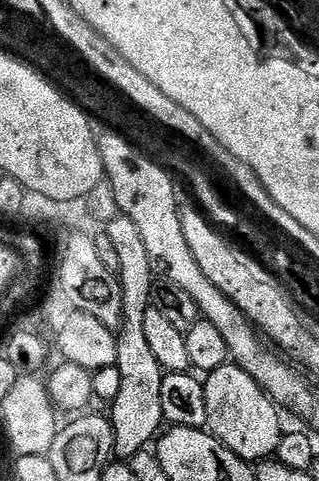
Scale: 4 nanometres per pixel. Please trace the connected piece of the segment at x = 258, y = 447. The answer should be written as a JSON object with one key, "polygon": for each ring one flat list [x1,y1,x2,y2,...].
{"polygon":[[234,363,222,365,217,371,206,374,205,384,205,407,207,408,206,428,217,438,229,451,233,451,241,460,248,463,262,463,274,454,279,445,279,438,283,436,284,426,279,426,280,410,267,393,245,371,241,371]]}

